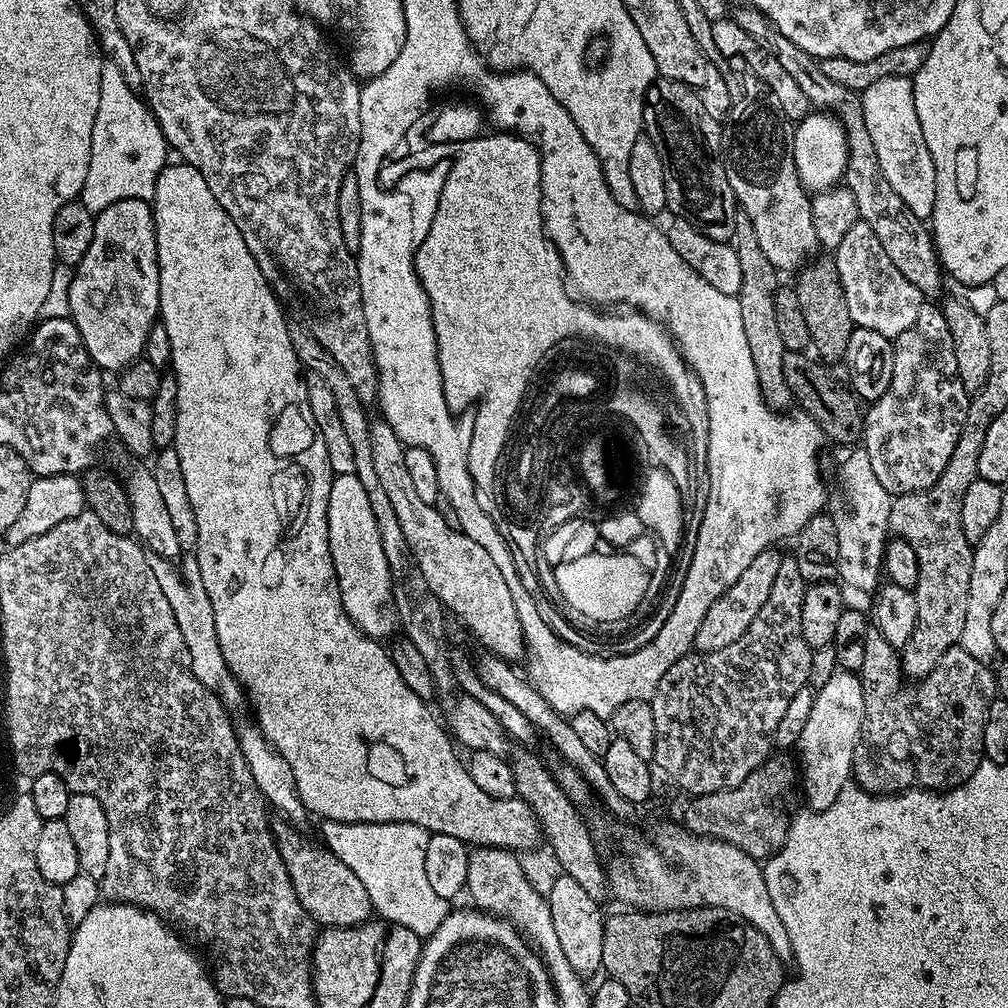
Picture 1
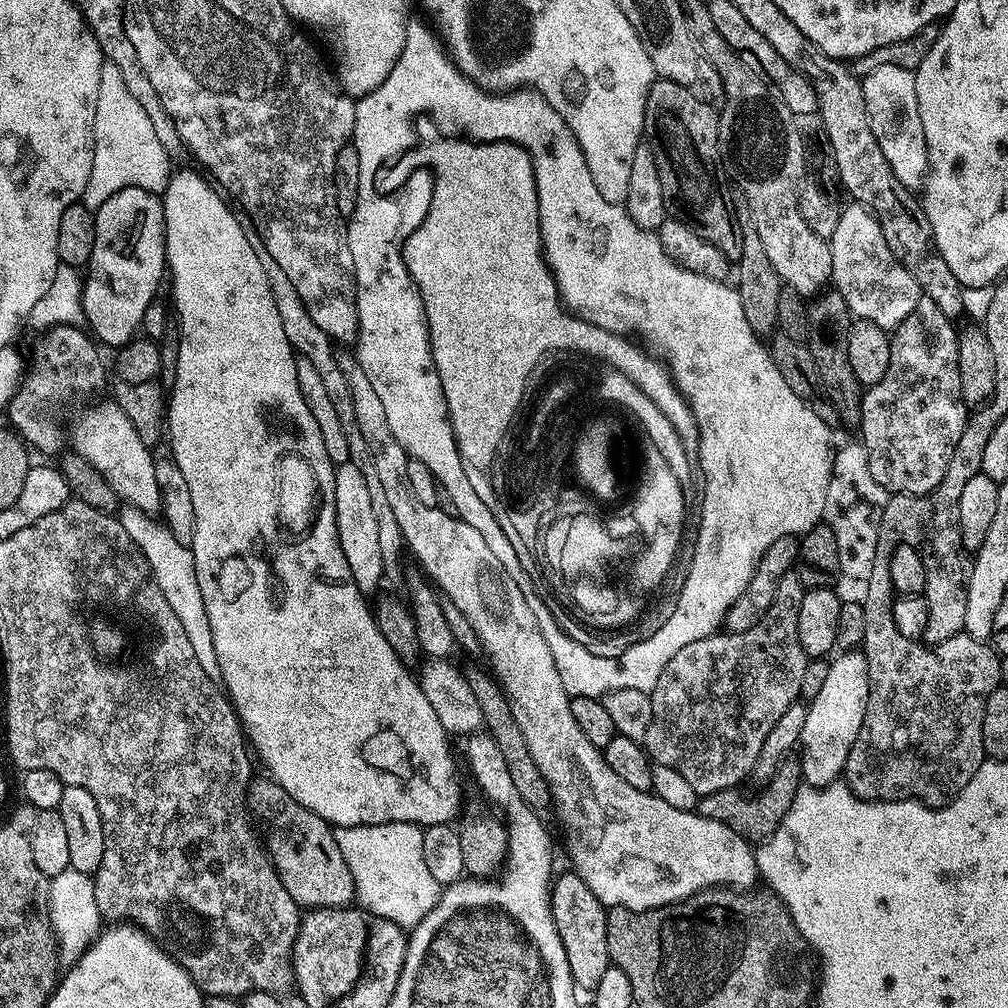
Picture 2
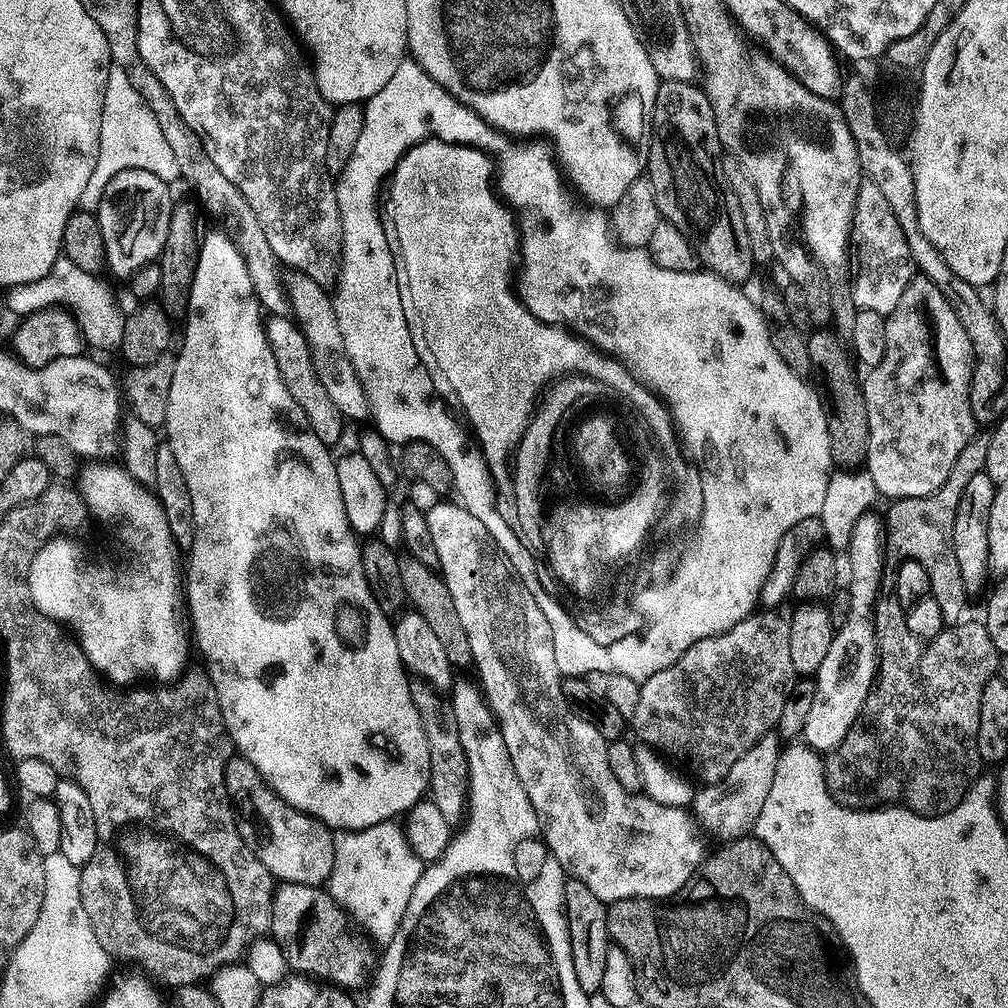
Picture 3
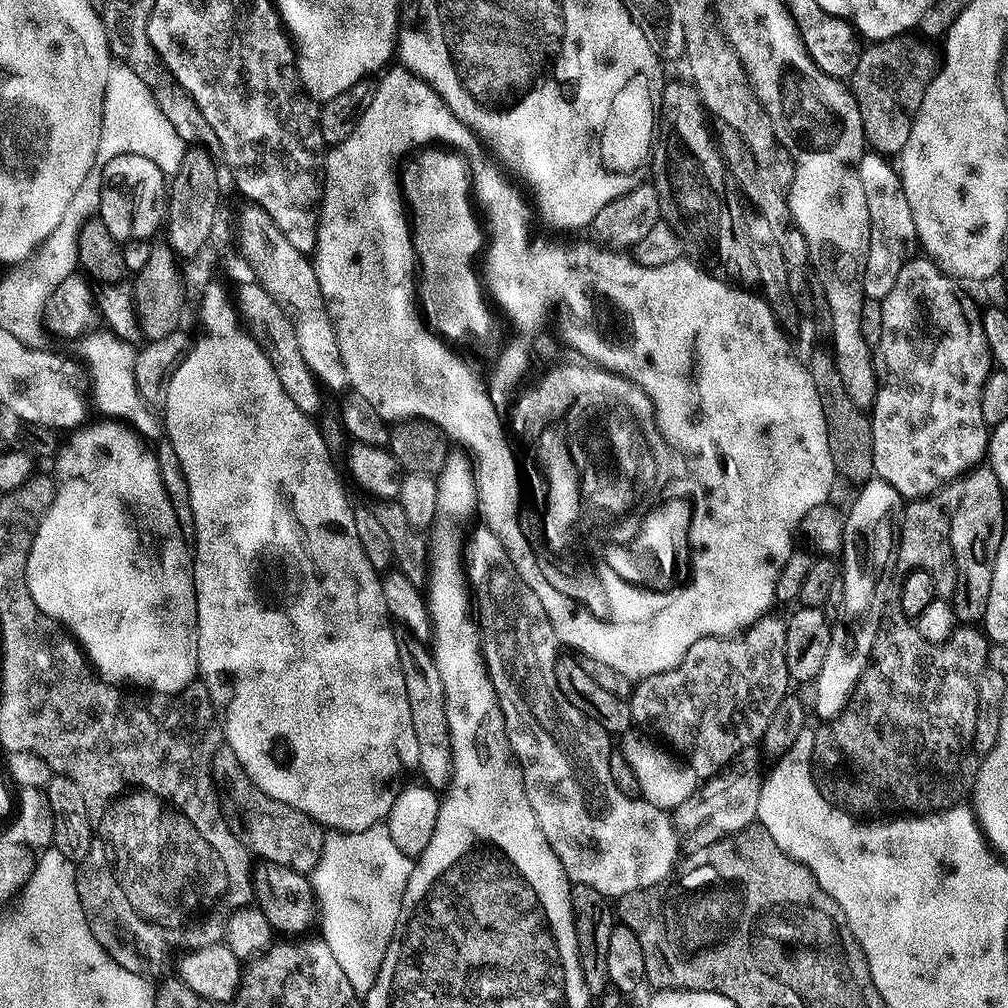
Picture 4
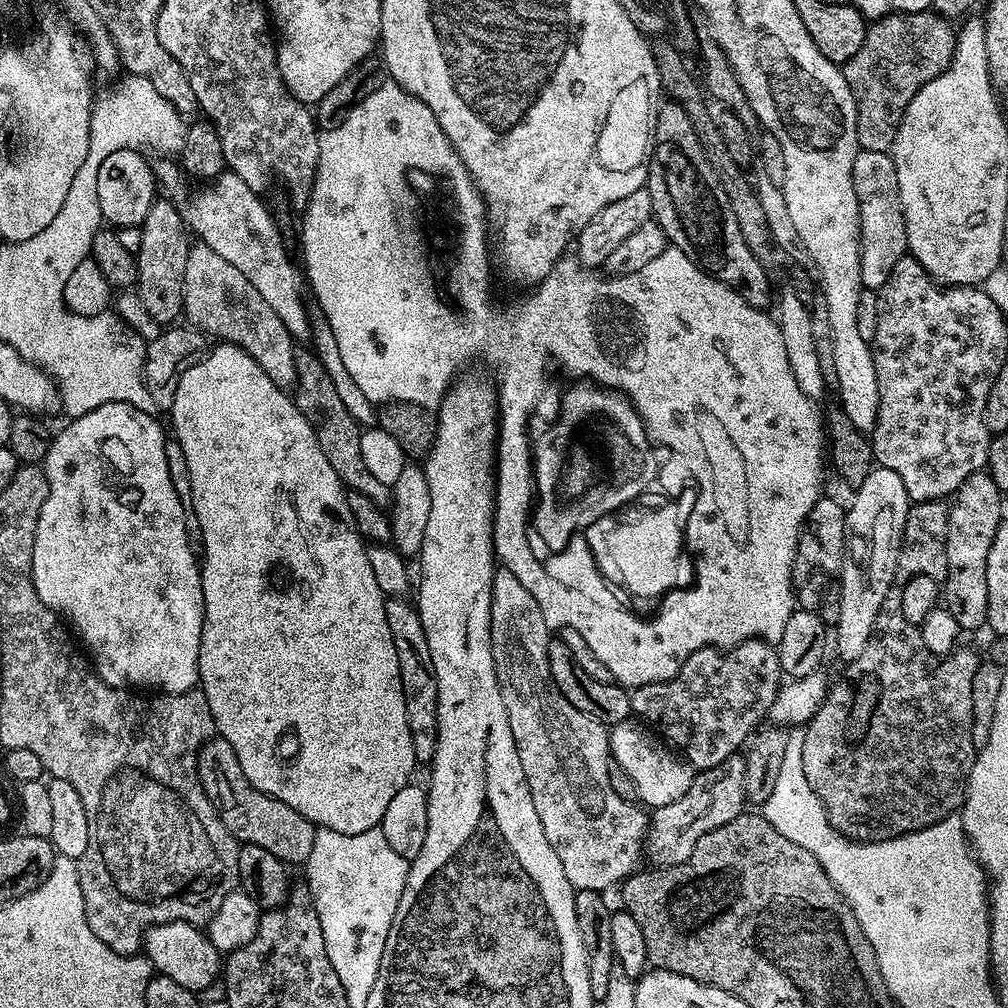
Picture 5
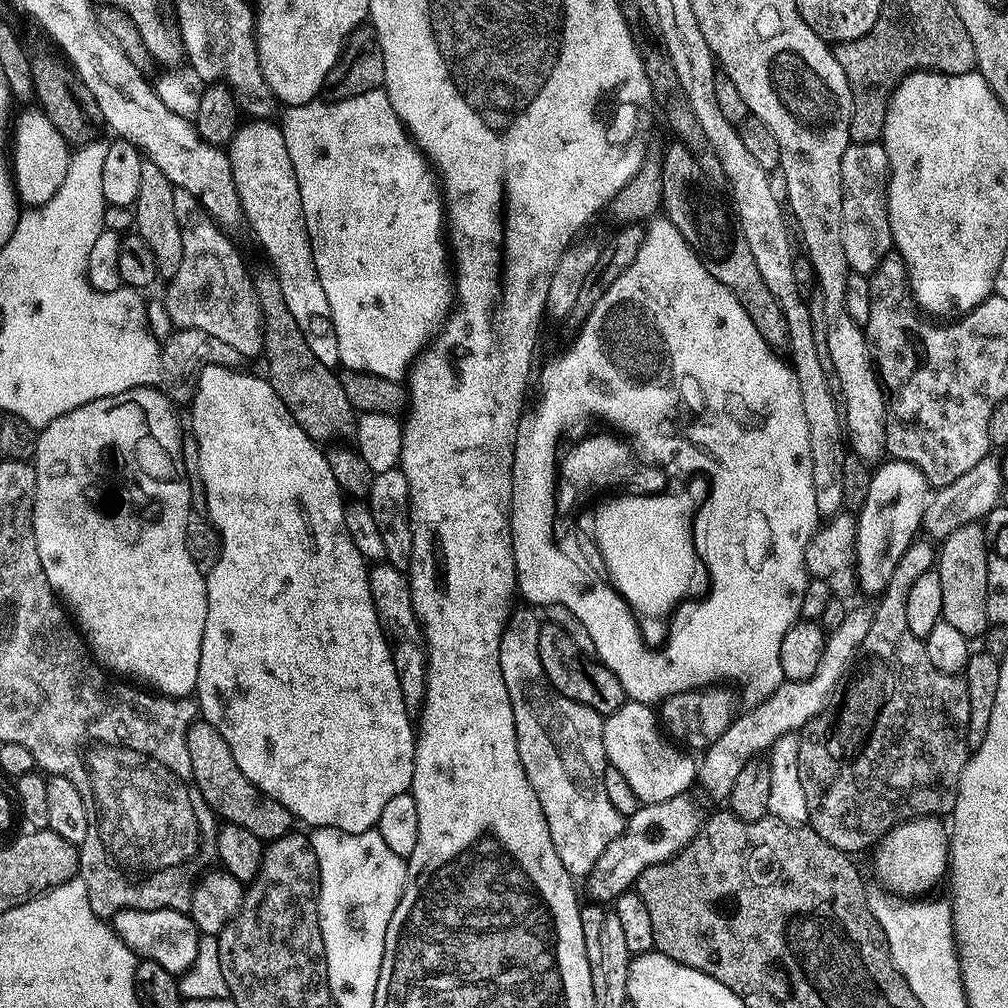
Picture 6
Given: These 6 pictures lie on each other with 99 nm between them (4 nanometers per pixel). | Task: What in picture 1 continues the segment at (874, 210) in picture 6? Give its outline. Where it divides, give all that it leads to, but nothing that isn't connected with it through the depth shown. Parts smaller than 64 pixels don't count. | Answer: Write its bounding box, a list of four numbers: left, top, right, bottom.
[834,222,922,338]

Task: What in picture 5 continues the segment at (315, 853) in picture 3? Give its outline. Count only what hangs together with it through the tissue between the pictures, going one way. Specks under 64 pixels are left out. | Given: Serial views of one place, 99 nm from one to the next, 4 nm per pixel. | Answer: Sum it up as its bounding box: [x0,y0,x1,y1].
[198,734,317,866]

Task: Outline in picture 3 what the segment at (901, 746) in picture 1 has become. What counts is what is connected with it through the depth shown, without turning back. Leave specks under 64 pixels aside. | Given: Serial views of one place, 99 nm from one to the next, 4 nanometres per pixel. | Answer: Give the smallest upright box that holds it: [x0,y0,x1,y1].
[824,600,1001,816]

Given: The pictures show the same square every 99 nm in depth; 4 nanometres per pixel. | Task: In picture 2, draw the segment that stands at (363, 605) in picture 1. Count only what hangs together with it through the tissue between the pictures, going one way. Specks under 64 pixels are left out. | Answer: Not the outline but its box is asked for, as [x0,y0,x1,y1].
[334,462,386,582]

